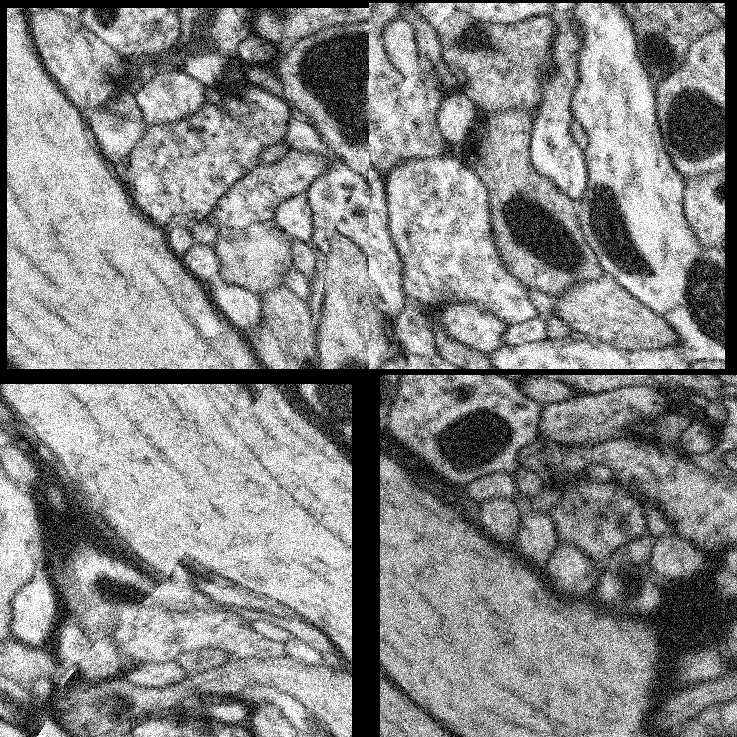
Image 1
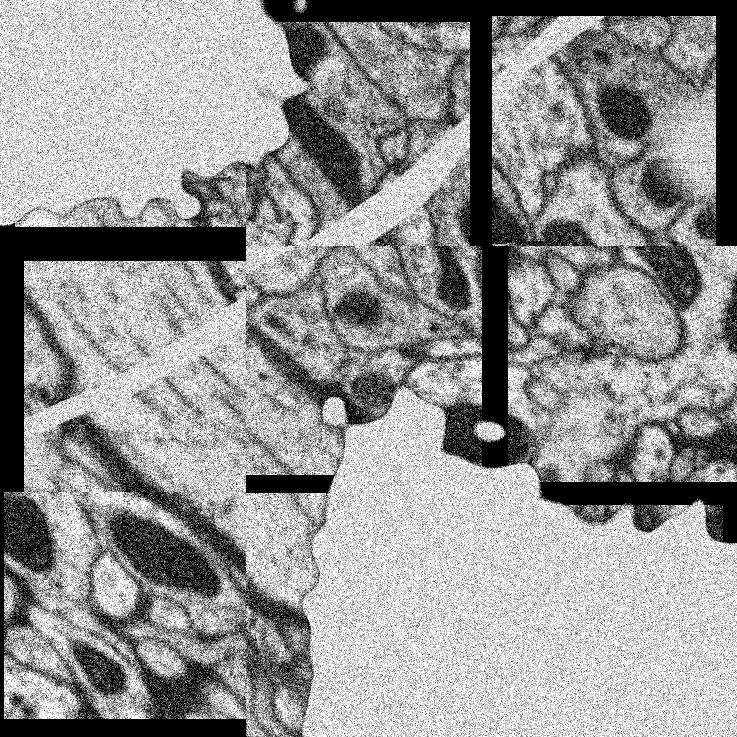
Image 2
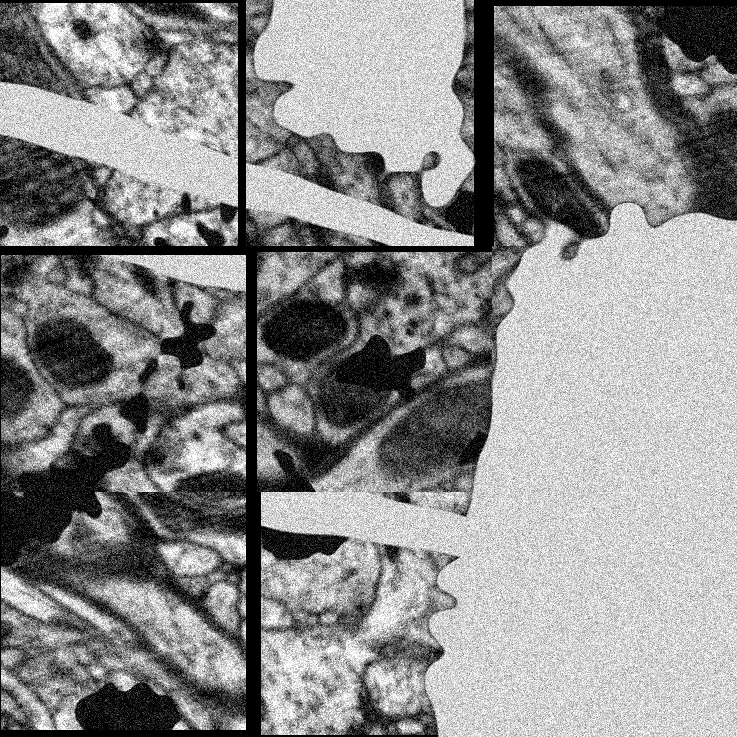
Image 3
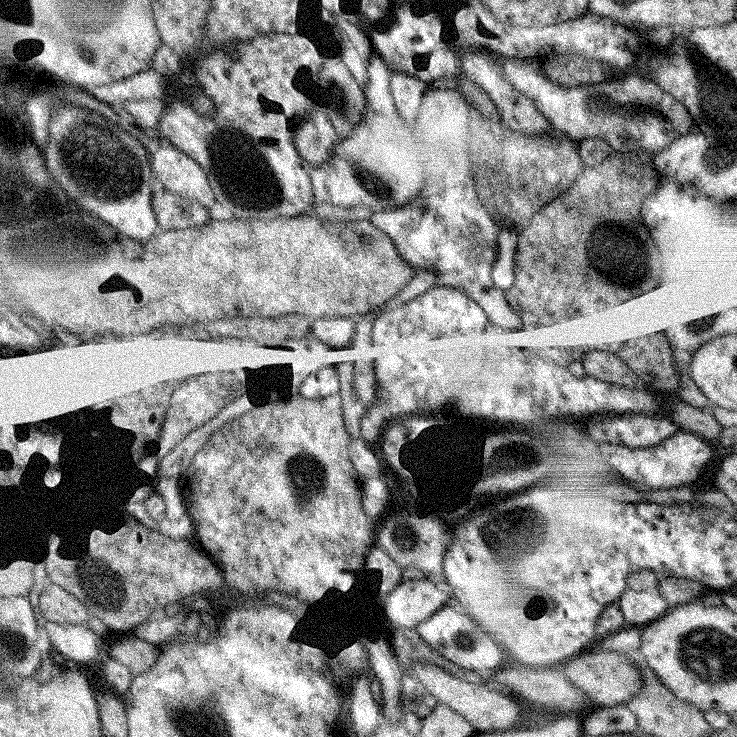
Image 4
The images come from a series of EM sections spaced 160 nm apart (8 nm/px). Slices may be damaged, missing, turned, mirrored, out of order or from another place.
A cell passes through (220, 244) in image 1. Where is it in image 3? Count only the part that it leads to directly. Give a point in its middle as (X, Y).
(717, 73)

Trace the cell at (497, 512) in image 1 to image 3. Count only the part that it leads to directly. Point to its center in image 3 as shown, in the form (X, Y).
(218, 603)

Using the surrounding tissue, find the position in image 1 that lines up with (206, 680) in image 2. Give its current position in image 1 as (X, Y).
(151, 672)

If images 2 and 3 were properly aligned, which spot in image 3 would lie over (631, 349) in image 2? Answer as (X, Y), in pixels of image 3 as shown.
(346, 616)

